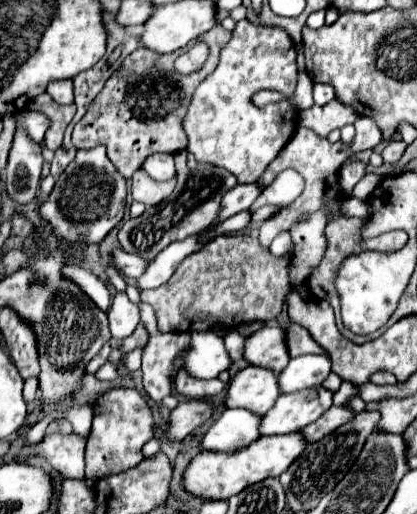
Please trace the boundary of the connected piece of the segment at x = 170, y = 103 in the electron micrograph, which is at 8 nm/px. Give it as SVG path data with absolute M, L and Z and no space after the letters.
M215 25L211 31L201 35L199 41L207 43L209 57L199 71L193 71L189 75L181 75L173 63L193 45L187 45L175 53L151 53L151 49L143 47L135 49L115 71L115 75L111 75L111 81L107 81L103 91L95 97L91 109L75 125L73 145L77 149L91 149L97 145L105 145L109 159L123 177L131 177L151 153L177 153L187 149L187 135L183 129L183 117L187 115L187 105L191 103L197 85L201 85L201 81L211 71L215 71L221 47L225 47L229 39L231 31L223 29L221 25Z

